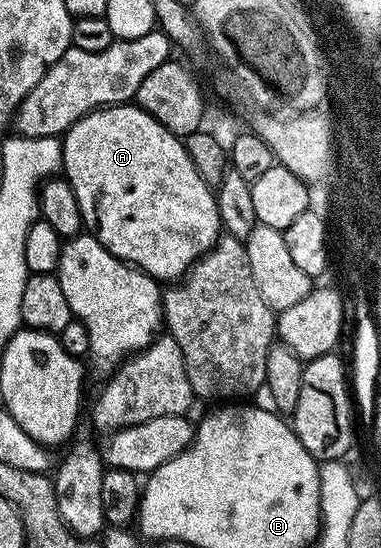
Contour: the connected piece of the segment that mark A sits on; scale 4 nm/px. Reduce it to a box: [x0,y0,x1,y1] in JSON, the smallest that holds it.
[62,105,222,285]

